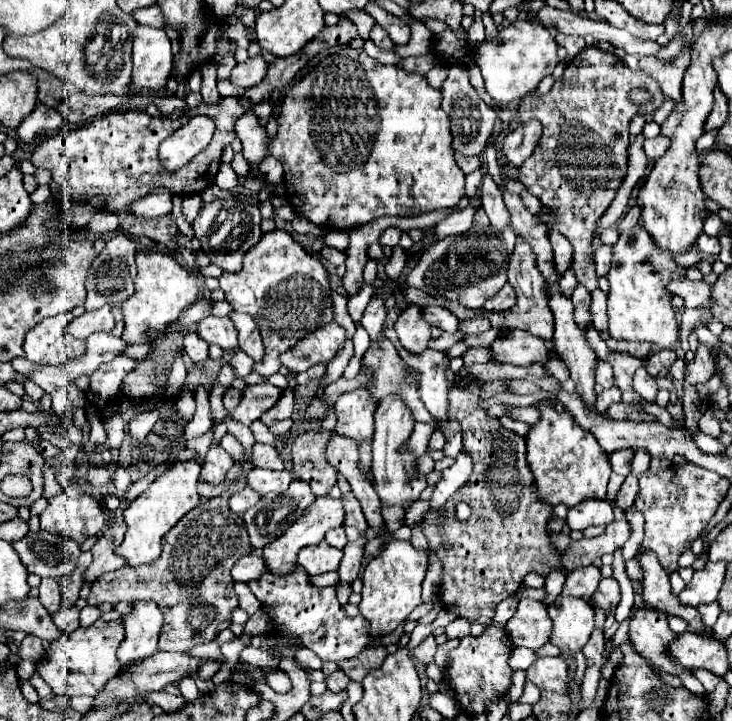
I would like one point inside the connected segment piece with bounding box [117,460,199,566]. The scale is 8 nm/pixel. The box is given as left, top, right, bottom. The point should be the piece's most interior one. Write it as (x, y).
(149, 517)

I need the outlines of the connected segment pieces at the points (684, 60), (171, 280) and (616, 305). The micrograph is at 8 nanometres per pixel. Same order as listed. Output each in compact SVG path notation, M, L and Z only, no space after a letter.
M689 22L685 26L685 30L681 32L681 36L687 38L685 42L685 50L675 58L673 64L667 64L656 57L639 56L639 54L633 54L633 56L625 56L623 62L629 64L631 70L639 70L639 72L645 72L647 76L651 76L653 80L659 82L661 90L671 96L675 102L681 100L681 80L683 80L683 72L685 72L685 66L689 64L689 36L691 36L691 24Z
M137 250L137 278L135 278L135 294L131 294L123 304L123 316L125 316L125 330L123 340L129 344L141 344L145 338L145 332L149 330L163 330L171 322L179 318L179 314L195 304L197 300L197 280L195 276L183 268L177 258L163 250Z
M643 224L633 226L633 230L623 232L613 246L613 260L609 278L609 336L619 340L639 340L653 342L657 348L671 348L679 338L679 324L675 310L671 306L671 292L667 284L671 280L685 280L685 266L675 262L673 252L655 244L653 236L643 228Z

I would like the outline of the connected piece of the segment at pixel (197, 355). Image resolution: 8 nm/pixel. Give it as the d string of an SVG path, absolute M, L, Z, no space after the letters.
M195 332L187 334L185 340L183 340L183 344L185 344L185 352L195 360L195 364L205 364L207 362L207 358L209 358L207 356L209 344L203 338L199 338Z

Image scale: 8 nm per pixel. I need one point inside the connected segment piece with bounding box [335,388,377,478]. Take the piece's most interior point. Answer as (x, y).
(355, 411)

